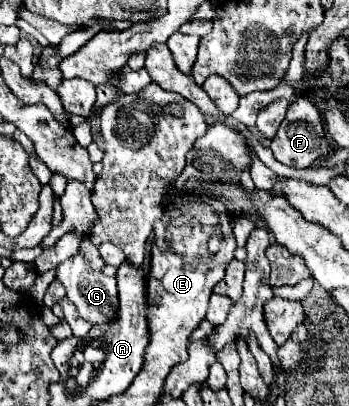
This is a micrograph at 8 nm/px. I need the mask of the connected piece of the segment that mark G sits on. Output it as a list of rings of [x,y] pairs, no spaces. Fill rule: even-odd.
[[[79,251],[77,255],[69,257],[67,261],[63,261],[57,267],[57,281],[63,283],[63,287],[67,289],[67,299],[71,299],[79,311],[79,315],[85,321],[91,321],[93,325],[105,323],[105,321],[113,321],[117,307],[119,307],[119,297],[117,297],[117,283],[113,277],[103,275],[103,271],[93,271],[93,267],[89,265],[89,261],[85,259],[85,255]]]

